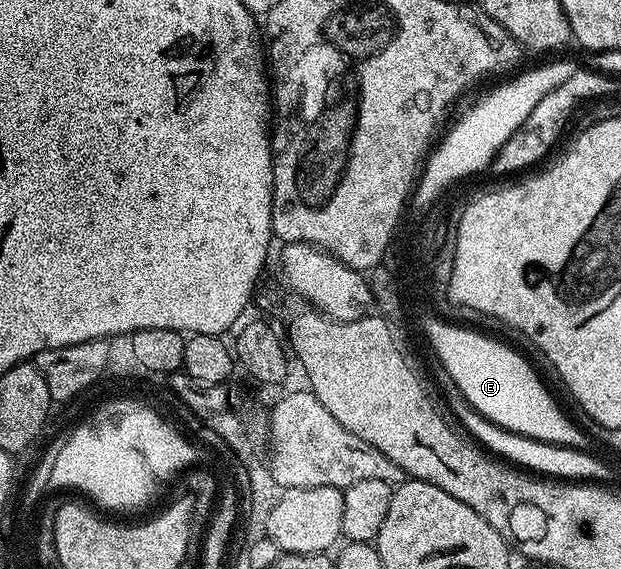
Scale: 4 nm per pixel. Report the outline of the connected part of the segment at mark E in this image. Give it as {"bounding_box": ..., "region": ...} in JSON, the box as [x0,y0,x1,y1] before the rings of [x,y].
{"bounding_box":[424,321,585,450],"region":[[[433,321],[424,326],[429,336],[429,345],[434,349],[436,360],[454,379],[455,384],[466,397],[467,403],[493,424],[509,429],[521,436],[549,442],[553,445],[569,446],[584,450],[585,437],[569,422],[569,417],[557,406],[541,377],[529,366],[525,357],[508,349],[493,337],[484,337],[473,329],[460,329],[445,321]]]}

